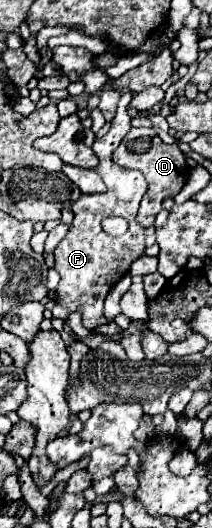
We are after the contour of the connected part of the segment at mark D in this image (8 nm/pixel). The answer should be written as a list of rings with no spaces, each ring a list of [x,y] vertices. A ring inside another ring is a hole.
[[[128,136],[128,138],[124,138],[120,142],[120,146],[114,150],[112,162],[122,168],[140,170],[148,182],[148,190],[140,202],[140,212],[138,212],[138,222],[144,228],[154,224],[156,214],[162,210],[162,200],[168,196],[176,196],[182,190],[182,186],[186,184],[188,174],[190,174],[190,170],[186,166],[186,156],[180,152],[178,144],[164,144],[158,136],[150,136],[150,138]]]

